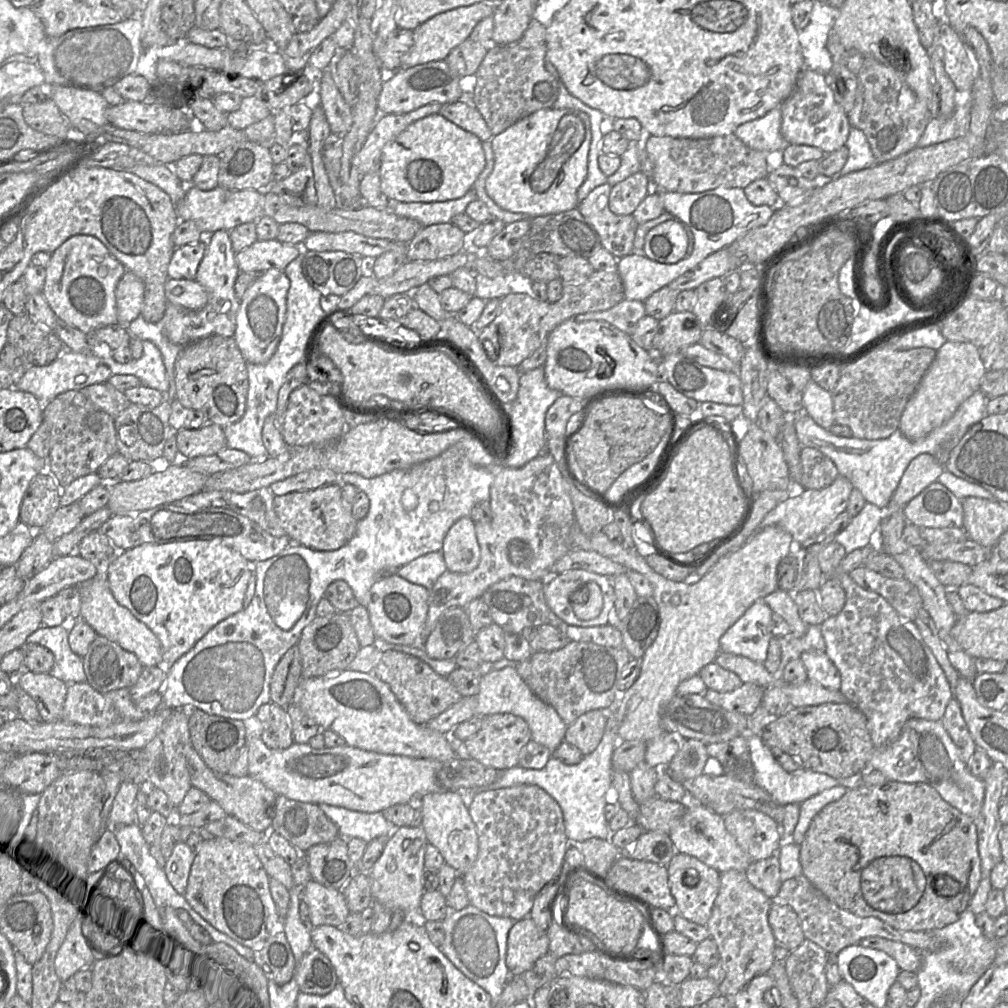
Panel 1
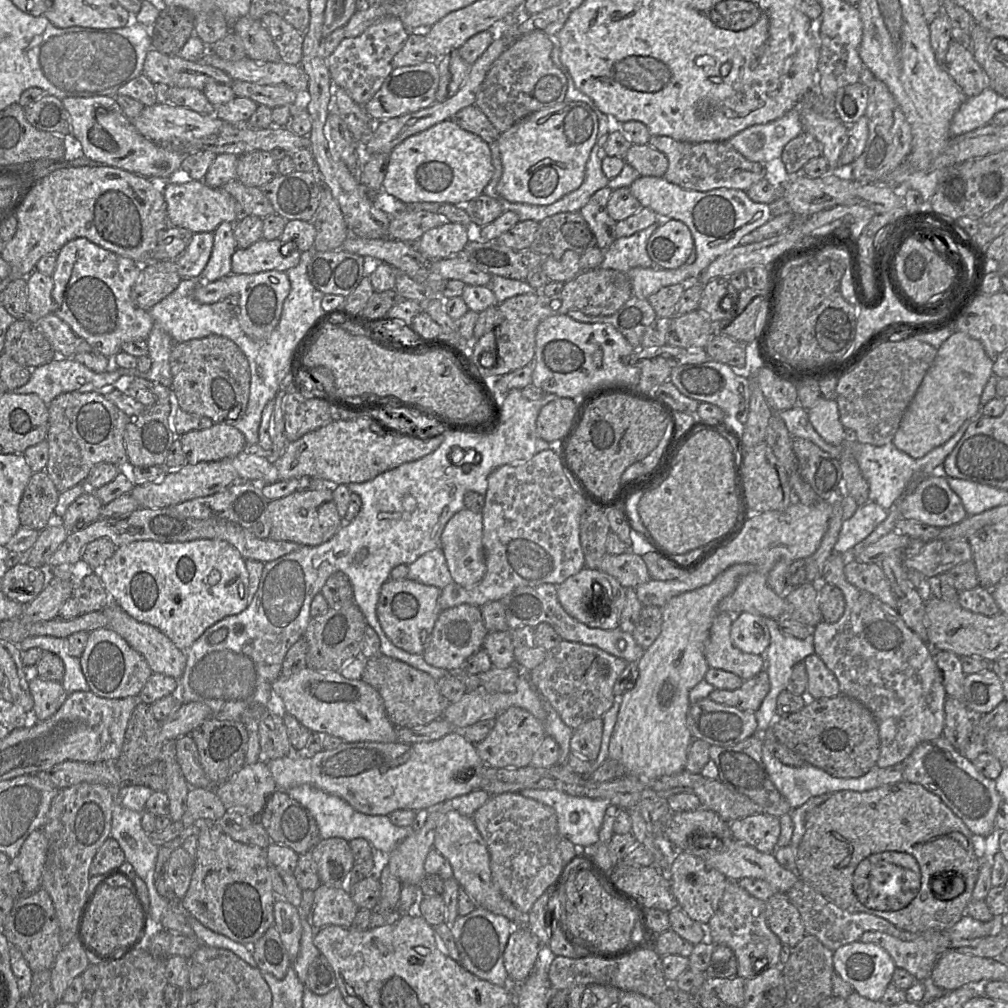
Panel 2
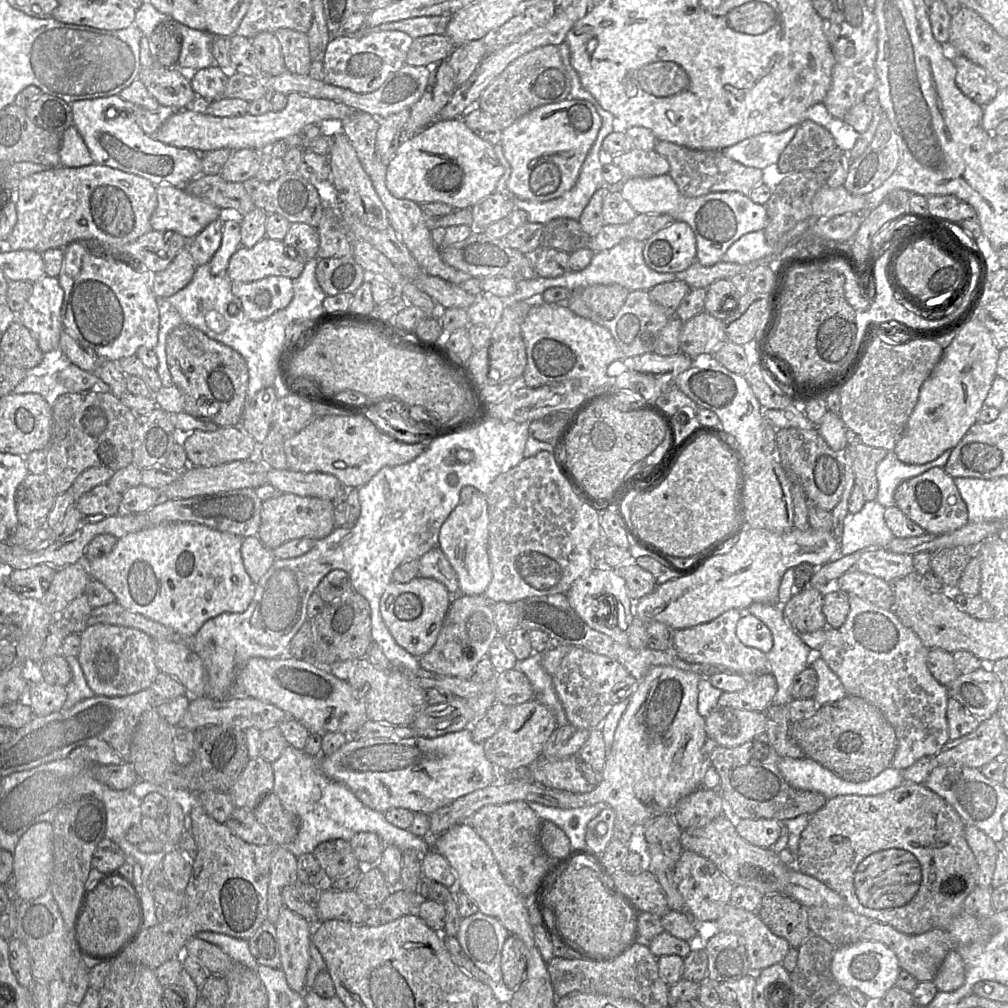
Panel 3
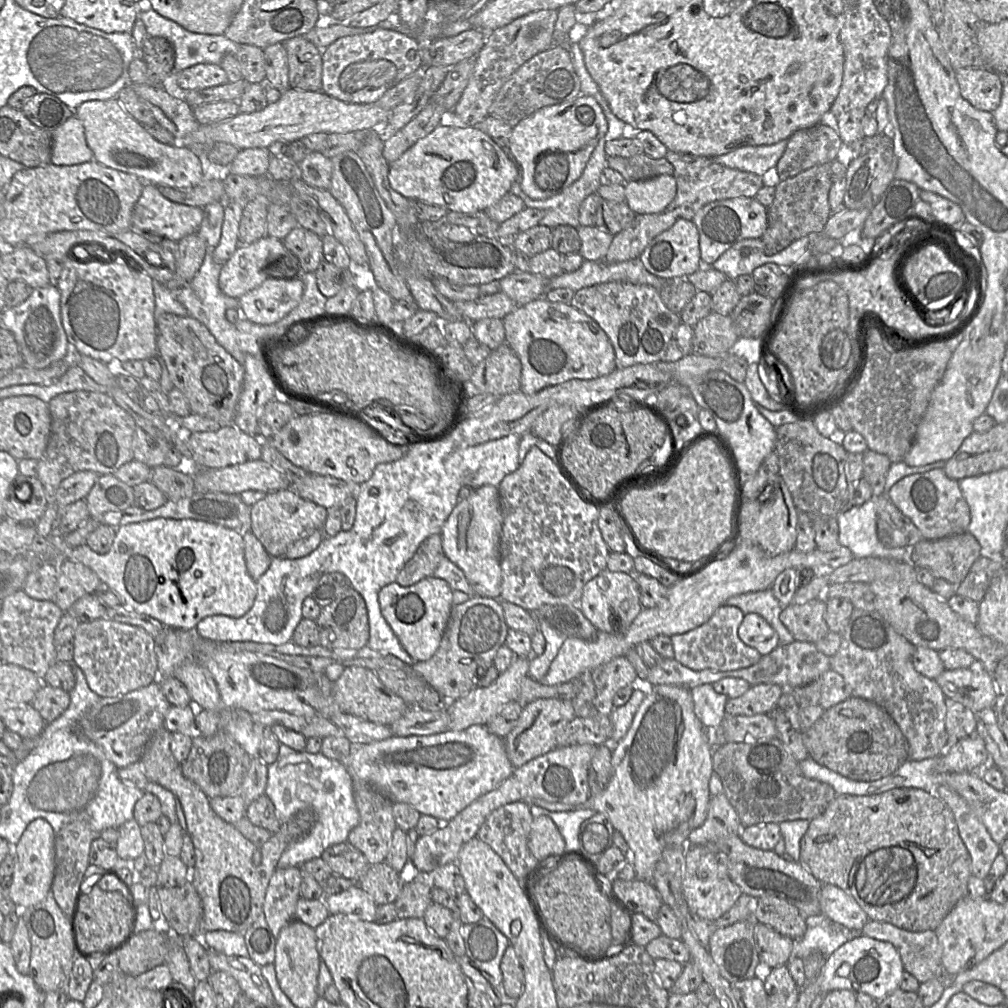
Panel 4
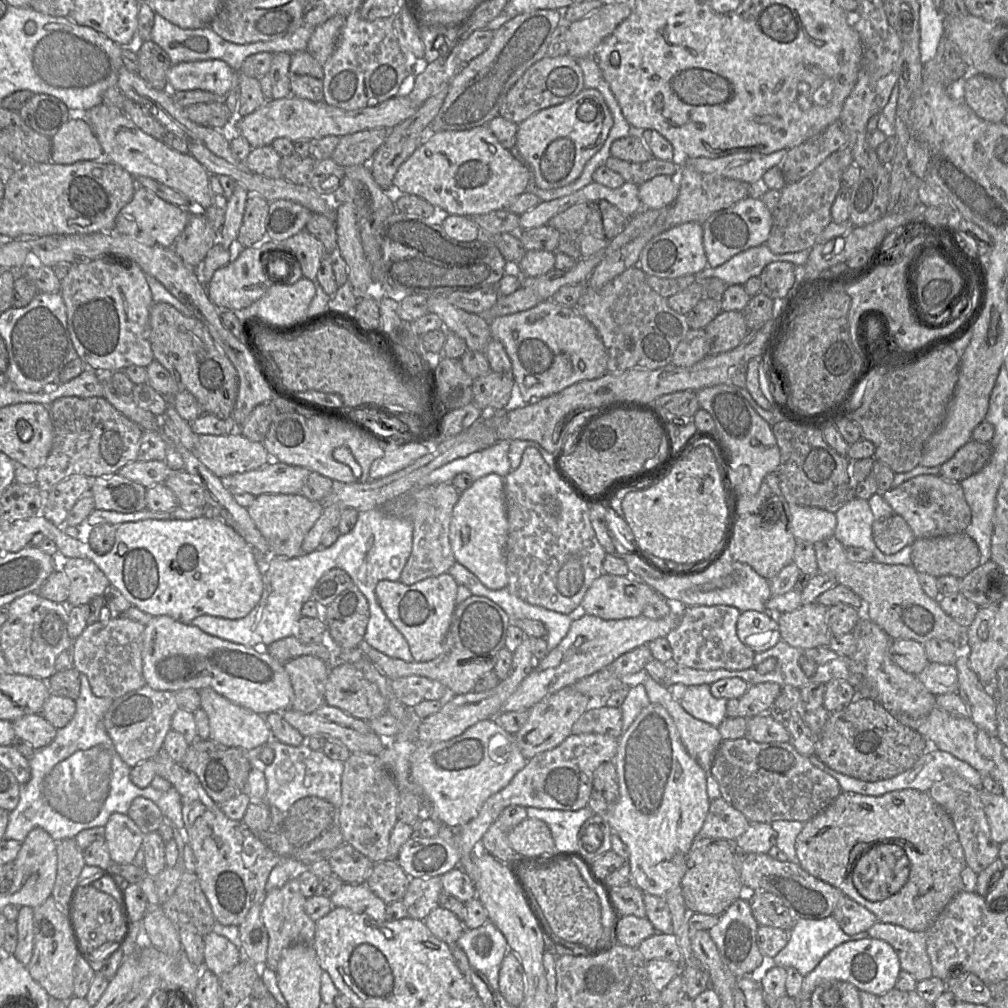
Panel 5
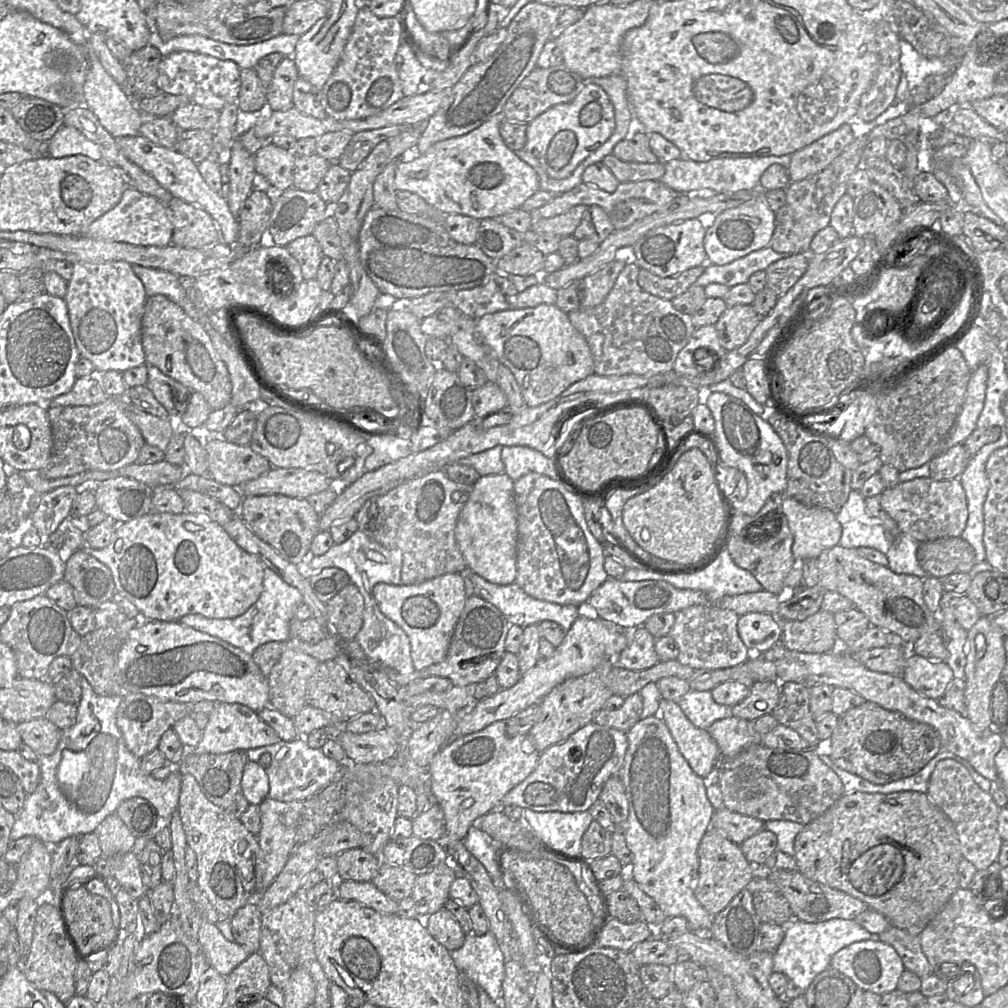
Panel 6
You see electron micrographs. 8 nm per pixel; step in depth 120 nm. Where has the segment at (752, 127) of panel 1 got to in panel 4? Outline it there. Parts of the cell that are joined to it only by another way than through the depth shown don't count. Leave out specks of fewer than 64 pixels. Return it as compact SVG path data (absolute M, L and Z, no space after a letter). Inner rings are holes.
M788 139L773 145L743 146L713 160L731 169L754 173L761 177L771 177L776 165L786 150Z

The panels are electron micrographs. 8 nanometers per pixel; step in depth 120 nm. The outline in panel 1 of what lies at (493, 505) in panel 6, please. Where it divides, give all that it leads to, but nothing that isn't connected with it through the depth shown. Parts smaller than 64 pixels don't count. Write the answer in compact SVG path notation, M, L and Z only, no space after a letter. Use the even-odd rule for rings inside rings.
M470 516L460 518L450 527L444 537L441 553L450 572L470 573L478 566L480 547L475 522Z

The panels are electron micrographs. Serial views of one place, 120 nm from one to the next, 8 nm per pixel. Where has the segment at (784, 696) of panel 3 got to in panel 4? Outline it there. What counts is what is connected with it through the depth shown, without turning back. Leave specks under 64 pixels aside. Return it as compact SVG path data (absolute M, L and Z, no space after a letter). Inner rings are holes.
M771 589L732 596L727 599L724 605L736 606L745 615L756 613L762 616L777 632L780 645L787 645L795 641L792 634L780 620L783 607Z

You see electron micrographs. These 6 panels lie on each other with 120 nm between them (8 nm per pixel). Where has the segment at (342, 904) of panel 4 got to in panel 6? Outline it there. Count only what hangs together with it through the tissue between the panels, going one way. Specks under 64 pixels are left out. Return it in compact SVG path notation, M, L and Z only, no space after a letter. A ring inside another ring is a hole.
M336 881L340 899L358 902L383 914L397 914L398 902L384 894L371 881Z

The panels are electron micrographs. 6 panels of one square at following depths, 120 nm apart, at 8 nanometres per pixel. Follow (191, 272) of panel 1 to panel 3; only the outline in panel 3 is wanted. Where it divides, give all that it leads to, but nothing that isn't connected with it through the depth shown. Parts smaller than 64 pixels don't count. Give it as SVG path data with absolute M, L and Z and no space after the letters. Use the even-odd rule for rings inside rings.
M222 220L207 225L198 235L189 241L188 250L195 266L208 264L219 248L222 237Z

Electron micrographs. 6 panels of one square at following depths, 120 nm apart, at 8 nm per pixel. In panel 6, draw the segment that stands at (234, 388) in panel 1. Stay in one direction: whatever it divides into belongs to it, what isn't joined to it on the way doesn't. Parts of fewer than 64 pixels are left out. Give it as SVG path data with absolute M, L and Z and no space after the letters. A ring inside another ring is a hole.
M164 295L145 301L141 319L141 339L147 364L203 395L212 410L219 410L231 401L232 384L225 363L215 350L203 326L190 318L176 303Z

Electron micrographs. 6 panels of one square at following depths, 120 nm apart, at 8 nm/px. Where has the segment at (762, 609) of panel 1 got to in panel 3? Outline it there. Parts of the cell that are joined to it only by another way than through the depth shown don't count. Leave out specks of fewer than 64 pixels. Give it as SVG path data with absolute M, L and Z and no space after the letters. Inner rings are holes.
M743 612L736 627L738 639L748 647L767 654L773 647L773 636L769 628L754 615Z

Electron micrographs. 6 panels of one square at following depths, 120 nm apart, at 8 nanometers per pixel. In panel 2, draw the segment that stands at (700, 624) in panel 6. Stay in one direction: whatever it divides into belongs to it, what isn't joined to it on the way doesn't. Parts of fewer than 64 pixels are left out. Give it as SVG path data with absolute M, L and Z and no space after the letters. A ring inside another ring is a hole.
M726 612L716 615L705 644L704 656L710 668L734 673L746 681L763 671L764 656L742 652L732 644L731 626L739 615Z

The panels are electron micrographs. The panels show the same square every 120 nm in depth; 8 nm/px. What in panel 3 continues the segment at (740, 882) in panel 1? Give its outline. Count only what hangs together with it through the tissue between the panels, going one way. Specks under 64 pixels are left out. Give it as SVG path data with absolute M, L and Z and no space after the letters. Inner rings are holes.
M730 904L716 920L716 926L719 932L732 932L742 939L751 972L760 972L781 963L791 948L787 940L772 933L757 912Z

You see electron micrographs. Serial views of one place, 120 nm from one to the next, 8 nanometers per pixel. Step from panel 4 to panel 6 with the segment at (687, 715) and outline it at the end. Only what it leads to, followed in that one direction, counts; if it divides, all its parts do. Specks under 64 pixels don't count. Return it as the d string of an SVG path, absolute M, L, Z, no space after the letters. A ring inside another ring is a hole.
M659 715L640 719L628 730L627 739L628 748L619 772L629 803L623 834L633 855L631 870L626 870L626 876L630 876L668 918L683 917L688 921L690 931L709 934L714 916L696 899L694 884L698 871L698 847L710 829L715 813L706 795L710 779L703 779L694 773Z

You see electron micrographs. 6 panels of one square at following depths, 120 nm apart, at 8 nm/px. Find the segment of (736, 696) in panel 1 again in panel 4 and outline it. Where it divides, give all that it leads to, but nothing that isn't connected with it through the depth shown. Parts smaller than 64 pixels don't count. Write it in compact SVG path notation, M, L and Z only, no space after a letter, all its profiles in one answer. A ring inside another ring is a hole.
M772 683L750 686L748 691L740 697L727 700L725 712L743 716L769 714L785 690L788 689Z

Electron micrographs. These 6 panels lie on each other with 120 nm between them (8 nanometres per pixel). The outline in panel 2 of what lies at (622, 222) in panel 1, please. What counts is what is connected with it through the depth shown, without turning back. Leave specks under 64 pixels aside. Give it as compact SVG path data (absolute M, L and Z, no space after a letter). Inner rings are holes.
M608 186L596 191L579 211L586 220L601 250L606 250L615 240L616 221L607 212L607 203L612 194Z

